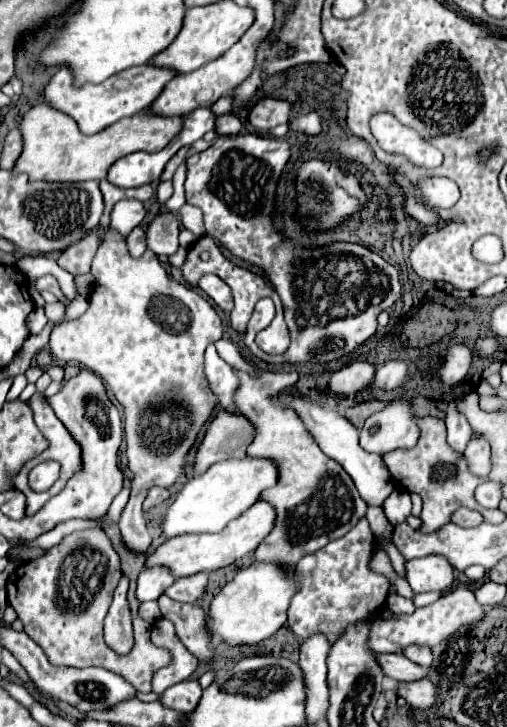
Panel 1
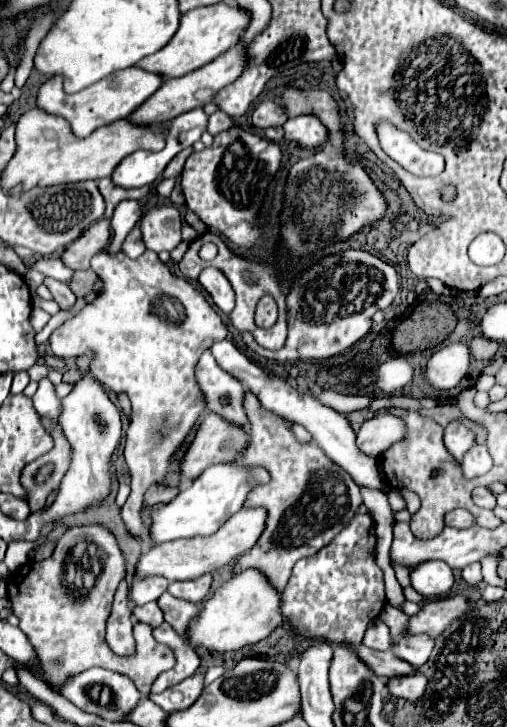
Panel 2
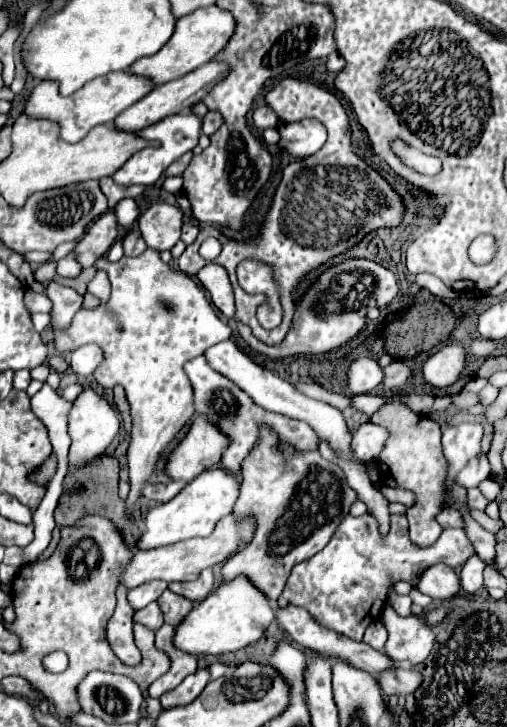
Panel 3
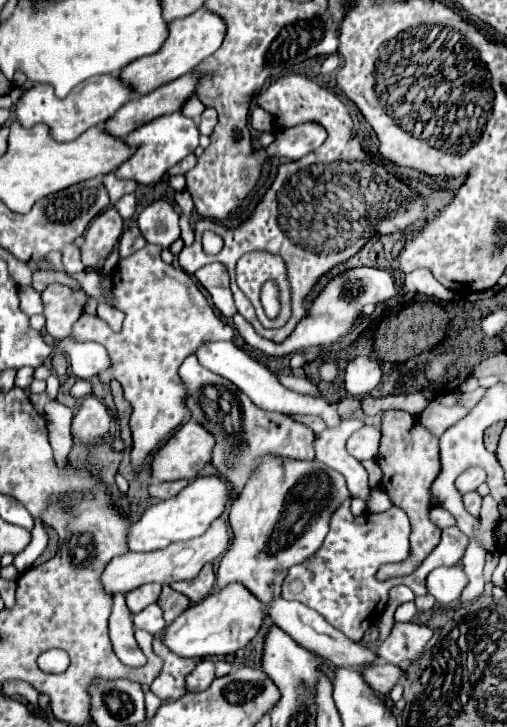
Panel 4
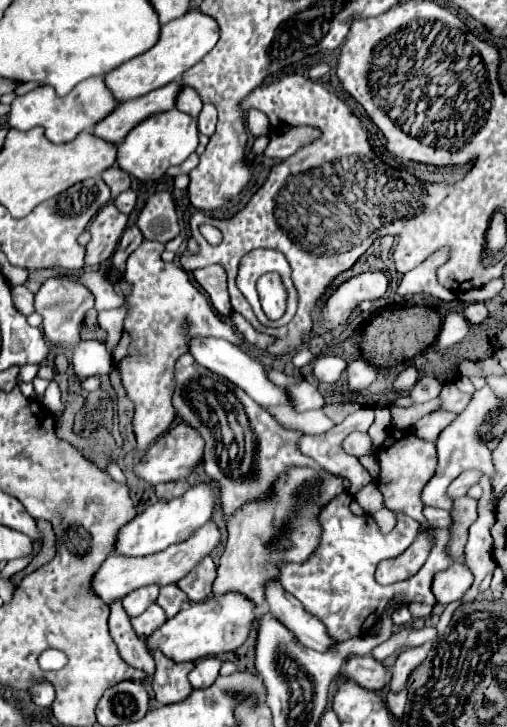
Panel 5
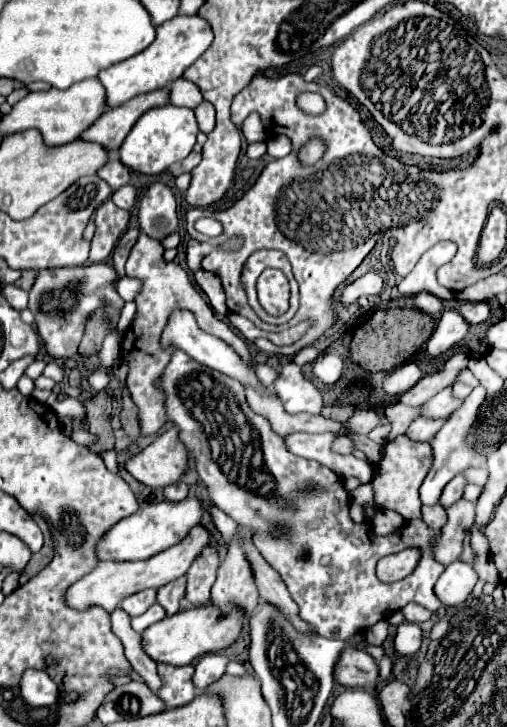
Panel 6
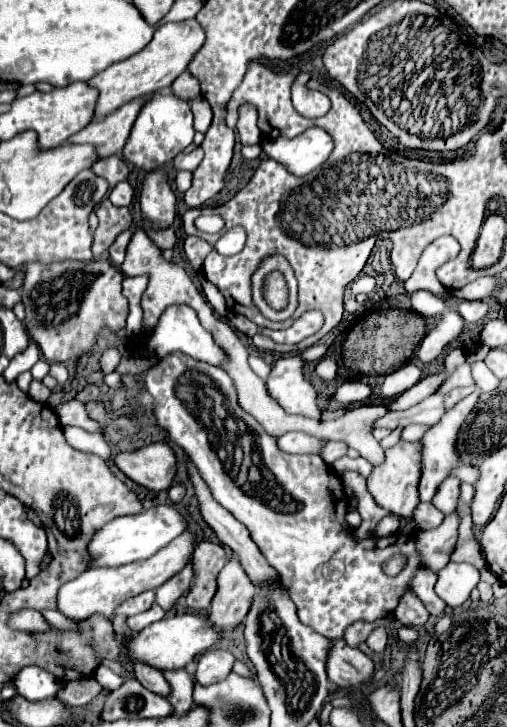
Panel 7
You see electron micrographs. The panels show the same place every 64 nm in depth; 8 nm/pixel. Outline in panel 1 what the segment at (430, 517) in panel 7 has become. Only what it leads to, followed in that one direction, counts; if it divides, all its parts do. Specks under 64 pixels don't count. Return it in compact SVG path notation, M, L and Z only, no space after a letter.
M460 508L454 512L452 516L452 522L462 526L462 528L472 528L472 526L480 526L484 522L484 516L476 510L470 510L470 508Z

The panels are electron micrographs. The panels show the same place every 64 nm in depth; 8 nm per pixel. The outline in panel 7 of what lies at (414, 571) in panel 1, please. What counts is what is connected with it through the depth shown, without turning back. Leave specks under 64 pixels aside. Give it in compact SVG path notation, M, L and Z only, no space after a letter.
M450 562L438 574L436 594L446 602L446 606L456 608L468 600L478 580L480 580L480 574L474 566Z

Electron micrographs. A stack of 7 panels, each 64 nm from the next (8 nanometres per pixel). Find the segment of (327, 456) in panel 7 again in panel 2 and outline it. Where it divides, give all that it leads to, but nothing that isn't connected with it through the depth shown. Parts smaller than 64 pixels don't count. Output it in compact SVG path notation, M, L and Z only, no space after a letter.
M382 414L378 418L370 418L362 424L358 430L358 446L362 452L370 456L384 454L396 440L402 440L406 436L404 420L394 414Z

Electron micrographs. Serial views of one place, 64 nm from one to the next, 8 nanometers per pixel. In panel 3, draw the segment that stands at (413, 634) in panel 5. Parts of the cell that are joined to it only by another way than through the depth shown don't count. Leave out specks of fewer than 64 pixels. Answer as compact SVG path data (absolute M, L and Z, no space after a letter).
M386 604L382 622L388 630L388 642L384 650L394 662L420 664L426 658L424 654L428 654L428 650L434 646L434 632L416 616L398 616L394 608Z

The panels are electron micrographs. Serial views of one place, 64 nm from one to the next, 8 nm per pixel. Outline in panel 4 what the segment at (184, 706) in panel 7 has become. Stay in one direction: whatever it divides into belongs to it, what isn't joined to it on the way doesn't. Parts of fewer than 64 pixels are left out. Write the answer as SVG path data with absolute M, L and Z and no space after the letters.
M162 632L154 636L154 652L164 660L164 668L160 676L150 684L150 690L160 700L178 700L180 696L184 696L184 678L196 668L196 660L168 652L160 636Z

